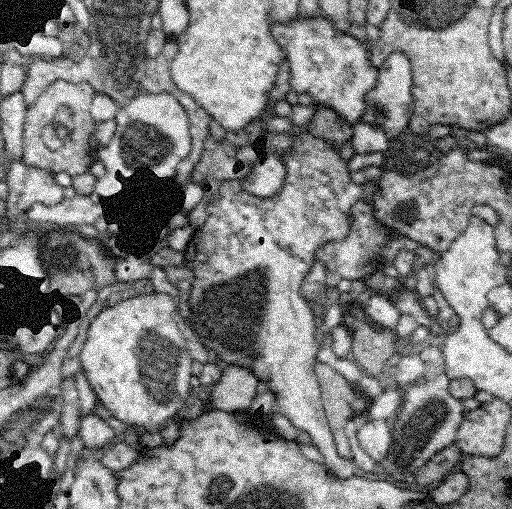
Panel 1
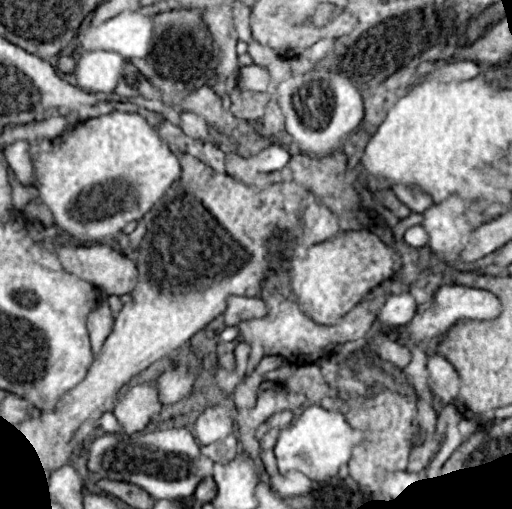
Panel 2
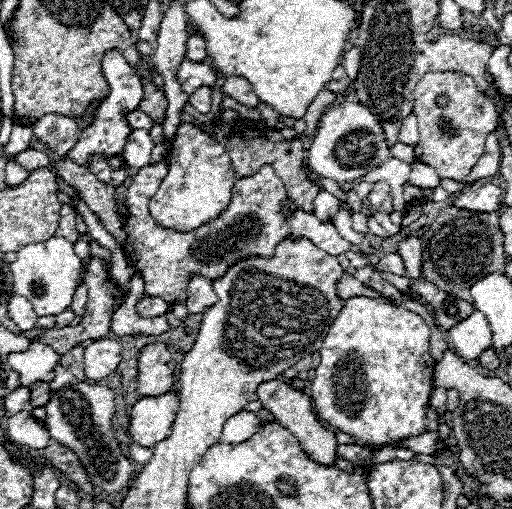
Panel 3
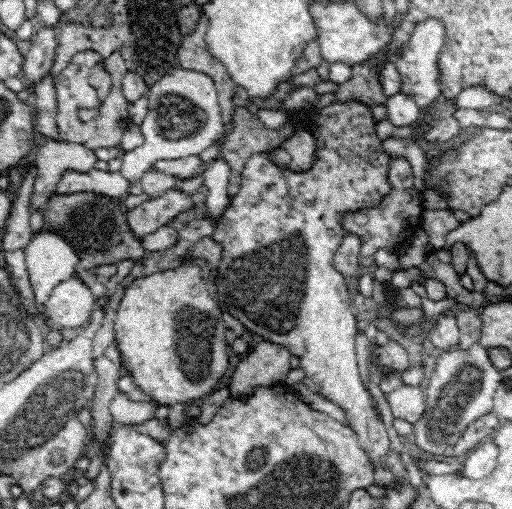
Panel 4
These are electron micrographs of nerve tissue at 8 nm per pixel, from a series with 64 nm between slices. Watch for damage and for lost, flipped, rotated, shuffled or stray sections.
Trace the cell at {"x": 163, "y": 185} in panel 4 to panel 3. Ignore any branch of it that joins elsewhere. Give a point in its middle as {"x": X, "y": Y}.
{"x": 379, "y": 198}

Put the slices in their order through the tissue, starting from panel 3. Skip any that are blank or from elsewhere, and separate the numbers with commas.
3, 2, 4, 1

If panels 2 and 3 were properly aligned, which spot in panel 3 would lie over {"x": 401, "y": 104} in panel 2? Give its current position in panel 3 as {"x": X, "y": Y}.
{"x": 329, "y": 66}

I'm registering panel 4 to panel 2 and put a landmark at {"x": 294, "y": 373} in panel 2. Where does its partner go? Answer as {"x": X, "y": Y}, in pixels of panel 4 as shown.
{"x": 425, "y": 234}

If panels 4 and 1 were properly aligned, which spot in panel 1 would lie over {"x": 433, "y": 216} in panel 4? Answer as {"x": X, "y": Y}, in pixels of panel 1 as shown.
{"x": 400, "y": 248}

